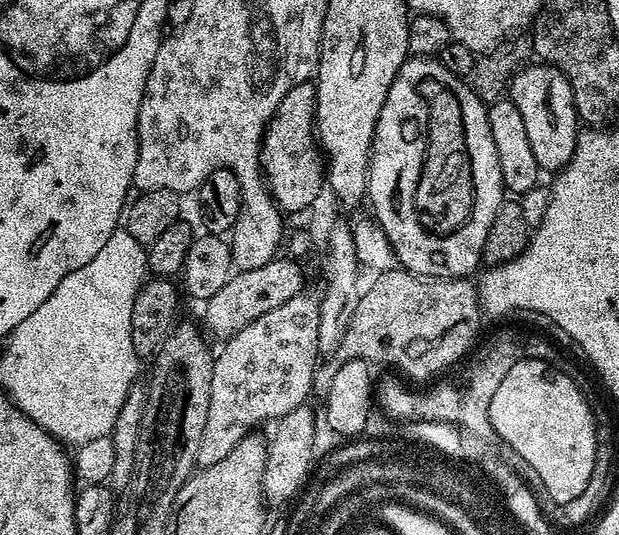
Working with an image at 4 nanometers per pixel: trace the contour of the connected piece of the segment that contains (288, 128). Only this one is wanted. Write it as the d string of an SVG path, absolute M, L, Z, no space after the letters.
M310 82L297 84L288 90L262 135L262 174L266 177L272 198L286 214L315 207L322 188L324 192L324 153L314 123L314 90L315 85Z

